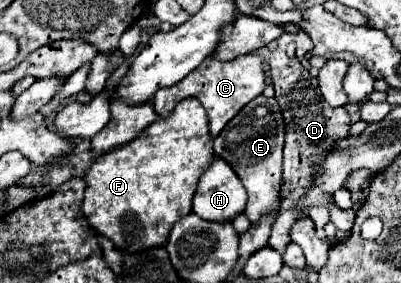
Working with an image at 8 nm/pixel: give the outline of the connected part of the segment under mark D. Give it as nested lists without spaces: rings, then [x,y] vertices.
[[[275,50],[269,56],[269,72],[273,78],[275,98],[281,106],[283,118],[285,118],[285,150],[283,150],[283,204],[281,212],[273,224],[269,246],[277,252],[285,252],[285,246],[291,242],[289,230],[293,228],[293,222],[297,218],[307,216],[309,212],[297,208],[303,194],[313,188],[313,166],[321,166],[321,162],[327,158],[327,154],[335,148],[337,140],[345,138],[349,134],[351,116],[345,108],[331,108],[319,92],[319,84],[315,78],[307,74],[307,70],[301,66],[299,58],[289,58],[283,50]]]

